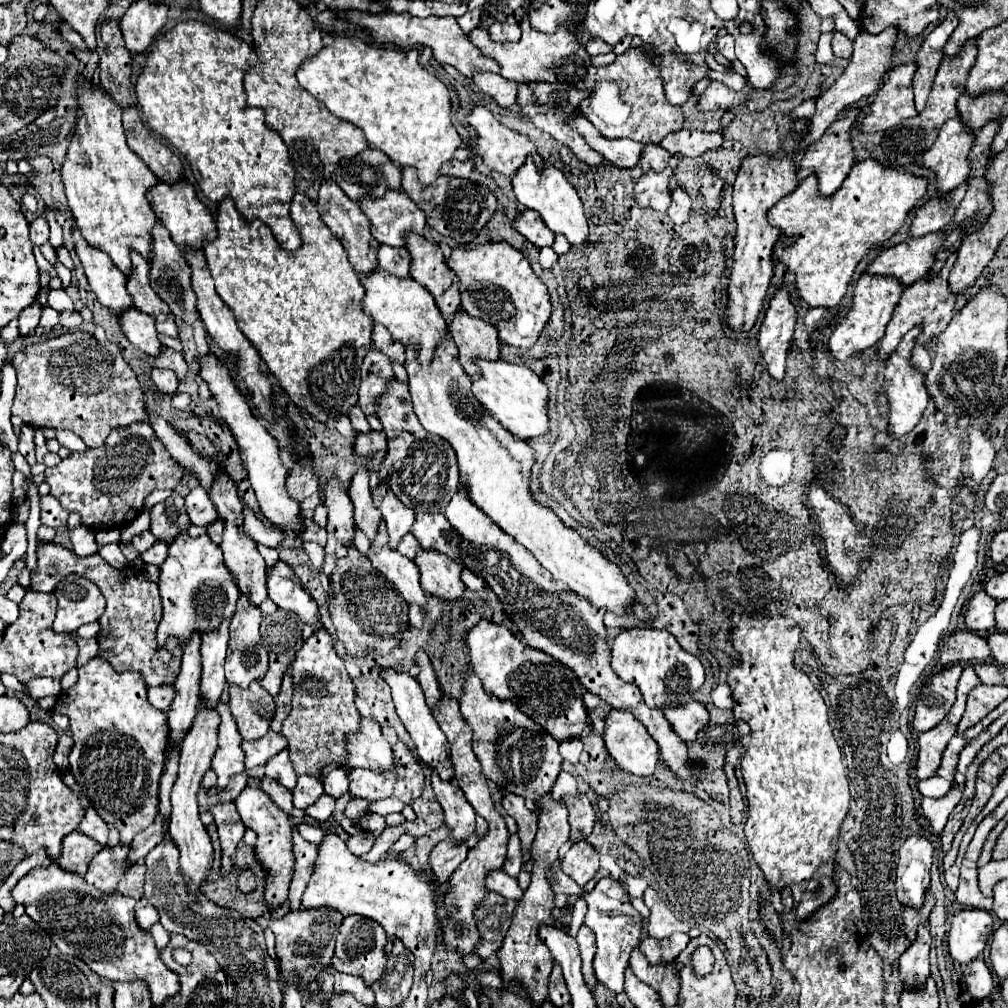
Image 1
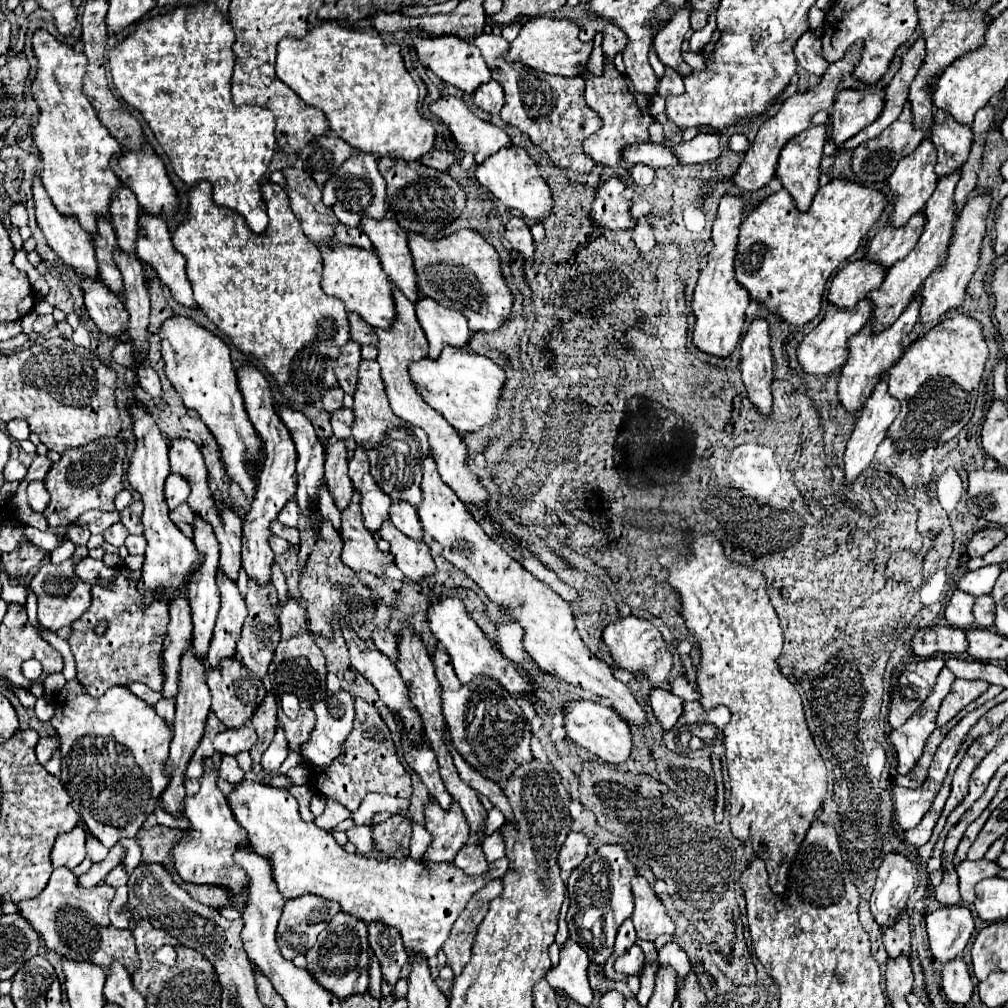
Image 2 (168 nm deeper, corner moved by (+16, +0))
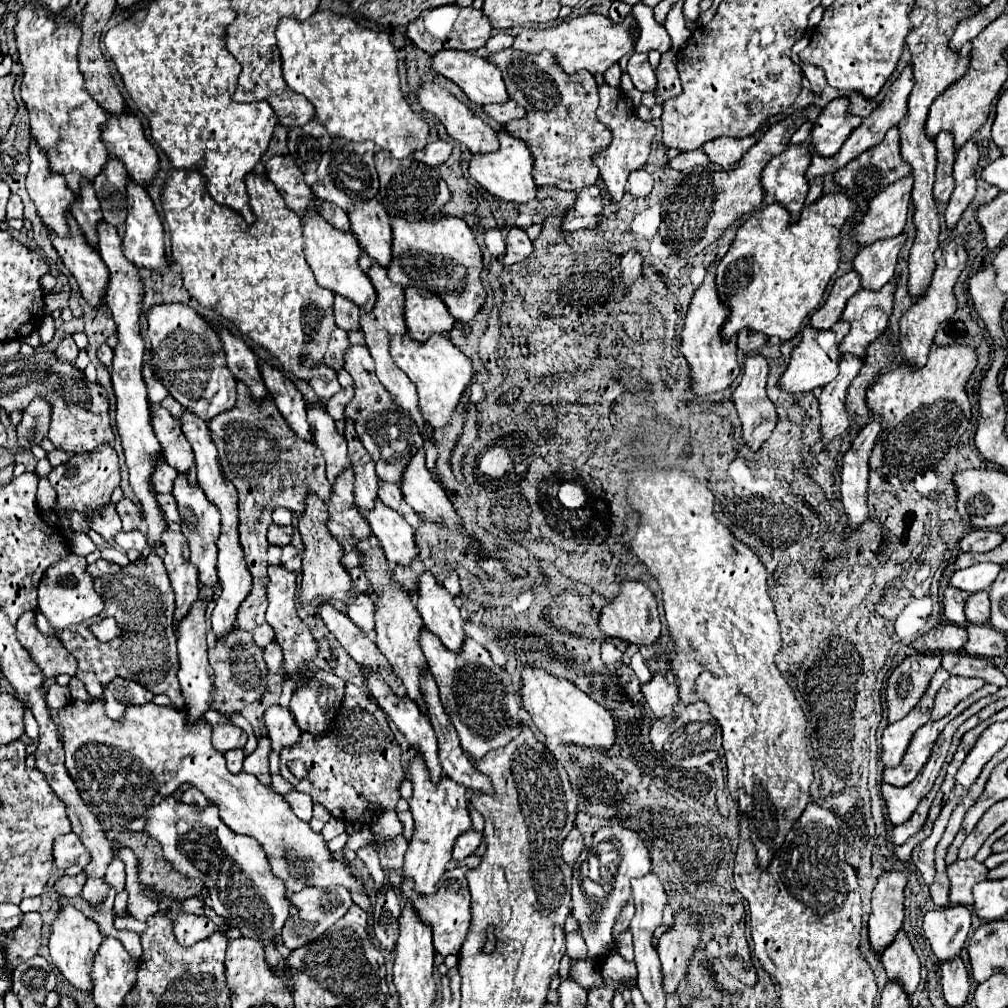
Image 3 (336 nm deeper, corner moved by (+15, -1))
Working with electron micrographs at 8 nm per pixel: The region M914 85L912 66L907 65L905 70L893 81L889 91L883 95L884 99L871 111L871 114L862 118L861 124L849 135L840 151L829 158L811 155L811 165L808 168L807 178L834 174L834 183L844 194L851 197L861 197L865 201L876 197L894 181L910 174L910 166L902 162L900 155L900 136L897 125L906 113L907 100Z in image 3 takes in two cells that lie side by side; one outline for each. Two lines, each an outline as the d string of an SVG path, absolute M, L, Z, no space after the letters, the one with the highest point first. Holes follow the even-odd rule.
M907 65L905 70L898 75L898 79L893 81L889 91L883 95L884 99L877 106L877 108L871 111L871 114L865 118L862 118L861 124L856 127L856 130L849 135L849 138L843 143L840 151L837 151L836 155L829 158L821 157L816 155L813 151L811 155L811 165L808 168L807 178L808 180L813 180L813 178L826 176L827 174L835 174L835 172L843 169L849 164L850 161L860 157L864 151L879 145L881 141L885 138L885 134L892 127L896 127L899 121L902 121L906 113L907 100L909 94L911 94L912 87L914 85L914 78L912 73L912 66Z
M896 126L887 131L885 138L879 145L875 145L875 147L864 151L860 157L850 161L846 167L835 172L834 183L849 198L861 197L861 199L870 202L870 199L876 197L879 192L886 189L891 183L909 174L910 166L902 162L900 155L900 136Z

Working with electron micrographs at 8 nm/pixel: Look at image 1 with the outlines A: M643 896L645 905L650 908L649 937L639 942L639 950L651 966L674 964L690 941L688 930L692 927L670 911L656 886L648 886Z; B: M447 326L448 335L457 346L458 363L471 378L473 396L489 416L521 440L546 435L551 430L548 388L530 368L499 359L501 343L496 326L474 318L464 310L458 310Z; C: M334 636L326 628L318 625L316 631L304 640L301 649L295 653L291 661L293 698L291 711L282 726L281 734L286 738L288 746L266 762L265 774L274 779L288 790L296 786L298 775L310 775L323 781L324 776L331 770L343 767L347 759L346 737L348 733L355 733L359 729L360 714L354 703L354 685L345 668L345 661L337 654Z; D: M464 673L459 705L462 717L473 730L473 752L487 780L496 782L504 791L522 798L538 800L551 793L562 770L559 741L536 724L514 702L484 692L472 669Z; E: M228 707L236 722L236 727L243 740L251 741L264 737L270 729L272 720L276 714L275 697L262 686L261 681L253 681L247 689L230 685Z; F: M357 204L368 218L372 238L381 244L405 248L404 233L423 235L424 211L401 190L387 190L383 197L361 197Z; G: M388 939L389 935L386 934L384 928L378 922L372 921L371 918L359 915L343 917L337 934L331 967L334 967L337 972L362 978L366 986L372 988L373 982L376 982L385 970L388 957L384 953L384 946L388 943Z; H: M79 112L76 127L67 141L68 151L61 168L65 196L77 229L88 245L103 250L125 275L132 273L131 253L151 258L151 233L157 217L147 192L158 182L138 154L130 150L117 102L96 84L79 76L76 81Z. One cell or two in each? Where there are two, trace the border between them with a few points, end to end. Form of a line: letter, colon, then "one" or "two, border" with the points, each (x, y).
A: two, border (687, 933), (675, 931), (668, 937), (649, 937)
B: two, border (498, 359), (478, 358), (474, 363), (479, 368), (479, 374), (471, 379)
C: two, border (287, 747), (289, 759), (297, 775)
D: one
E: one
F: one
G: one
H: one

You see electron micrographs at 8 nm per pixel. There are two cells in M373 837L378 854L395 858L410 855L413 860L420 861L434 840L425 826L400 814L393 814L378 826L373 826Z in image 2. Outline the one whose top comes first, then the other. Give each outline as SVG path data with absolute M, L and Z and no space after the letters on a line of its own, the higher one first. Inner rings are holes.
M393 814L378 826L373 826L376 852L395 858L409 856L412 829L411 820L400 814Z
M412 822L412 838L410 841L409 855L413 860L423 861L424 856L426 855L426 850L432 844L432 834L426 830L425 826L420 826Z

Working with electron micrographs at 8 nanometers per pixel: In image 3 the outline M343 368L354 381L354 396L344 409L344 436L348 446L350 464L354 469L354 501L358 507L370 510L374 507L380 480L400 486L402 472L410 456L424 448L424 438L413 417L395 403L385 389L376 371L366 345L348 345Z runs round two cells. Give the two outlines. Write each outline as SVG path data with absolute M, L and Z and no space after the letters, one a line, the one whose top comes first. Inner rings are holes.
M348 345L344 354L343 368L354 381L354 396L344 409L346 418L353 419L354 430L360 443L373 458L379 480L396 483L400 486L402 472L410 456L424 448L424 438L413 417L395 403L389 391L385 389L376 371L370 351L366 345Z
M345 419L344 436L348 446L350 464L354 469L354 501L358 507L370 510L378 498L377 490L380 482L375 463L364 445L360 443L354 430L353 419Z

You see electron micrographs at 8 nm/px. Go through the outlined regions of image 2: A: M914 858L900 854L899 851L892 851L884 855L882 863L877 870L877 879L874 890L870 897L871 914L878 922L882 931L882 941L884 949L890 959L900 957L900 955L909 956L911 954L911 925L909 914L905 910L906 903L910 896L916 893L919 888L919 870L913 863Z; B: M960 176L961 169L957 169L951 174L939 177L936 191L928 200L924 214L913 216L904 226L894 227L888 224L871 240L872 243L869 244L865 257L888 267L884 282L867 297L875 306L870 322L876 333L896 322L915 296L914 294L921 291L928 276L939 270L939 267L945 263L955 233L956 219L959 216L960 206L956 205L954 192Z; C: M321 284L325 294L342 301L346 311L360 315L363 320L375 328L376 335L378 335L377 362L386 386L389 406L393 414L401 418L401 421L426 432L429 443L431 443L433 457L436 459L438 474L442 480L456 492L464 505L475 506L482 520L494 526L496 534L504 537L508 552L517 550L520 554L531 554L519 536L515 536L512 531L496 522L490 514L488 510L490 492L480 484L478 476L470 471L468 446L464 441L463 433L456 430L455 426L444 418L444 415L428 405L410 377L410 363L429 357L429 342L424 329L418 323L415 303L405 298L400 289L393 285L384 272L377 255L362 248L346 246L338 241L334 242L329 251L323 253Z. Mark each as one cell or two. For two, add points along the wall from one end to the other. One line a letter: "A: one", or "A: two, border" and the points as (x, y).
A: two, border (904, 909), (895, 922), (885, 925), (881, 929)
B: two, border (925, 212), (925, 224), (915, 245), (907, 254), (888, 267)
C: two, border (392, 284), (395, 319), (387, 329), (375, 328)

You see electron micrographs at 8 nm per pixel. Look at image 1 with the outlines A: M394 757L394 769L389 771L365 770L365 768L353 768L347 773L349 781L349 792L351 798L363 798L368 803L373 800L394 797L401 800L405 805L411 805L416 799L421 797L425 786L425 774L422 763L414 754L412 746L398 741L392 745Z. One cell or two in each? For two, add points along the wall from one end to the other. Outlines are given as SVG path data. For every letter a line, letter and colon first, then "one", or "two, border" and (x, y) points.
A: one

